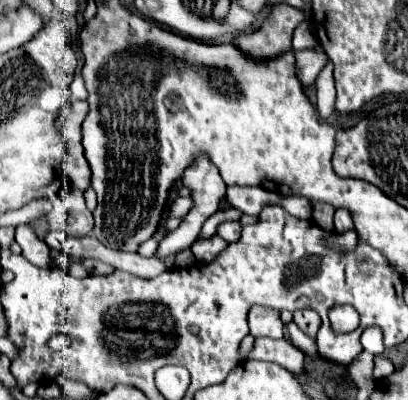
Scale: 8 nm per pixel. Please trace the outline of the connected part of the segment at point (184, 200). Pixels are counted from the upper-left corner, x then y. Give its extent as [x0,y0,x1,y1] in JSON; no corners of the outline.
[167,197,193,218]

